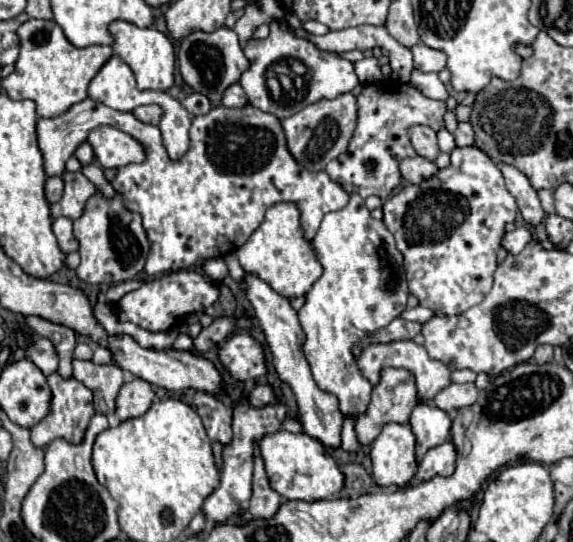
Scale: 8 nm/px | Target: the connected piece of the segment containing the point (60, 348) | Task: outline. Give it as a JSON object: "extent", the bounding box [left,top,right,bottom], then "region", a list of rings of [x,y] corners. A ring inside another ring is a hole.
{"extent":[26,316,76,378],"region":[[[26,316],[26,324],[32,332],[48,338],[54,344],[56,354],[60,358],[56,372],[62,378],[70,378],[72,376],[72,352],[74,352],[74,346],[76,346],[76,332],[62,326],[62,324],[42,320],[40,316]]]}

